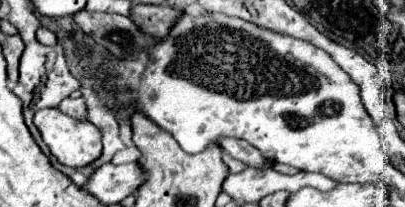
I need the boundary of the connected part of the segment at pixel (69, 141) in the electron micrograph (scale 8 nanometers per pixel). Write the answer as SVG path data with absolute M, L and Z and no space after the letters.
M58 108L38 110L34 114L34 124L40 130L42 140L50 148L52 156L56 156L56 160L60 164L64 164L64 166L72 166L72 168L86 166L92 160L96 160L100 156L100 152L102 152L102 142L100 142L98 128L94 128L94 124L90 124L90 122L80 122L80 120L74 120L74 118L66 116Z

